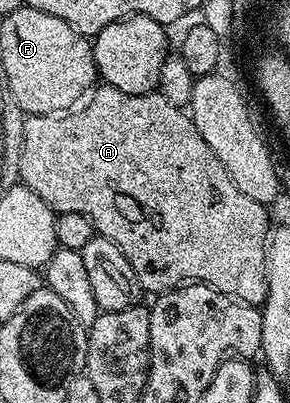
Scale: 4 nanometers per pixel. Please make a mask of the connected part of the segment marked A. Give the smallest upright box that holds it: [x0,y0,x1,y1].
[19,84,271,307]

